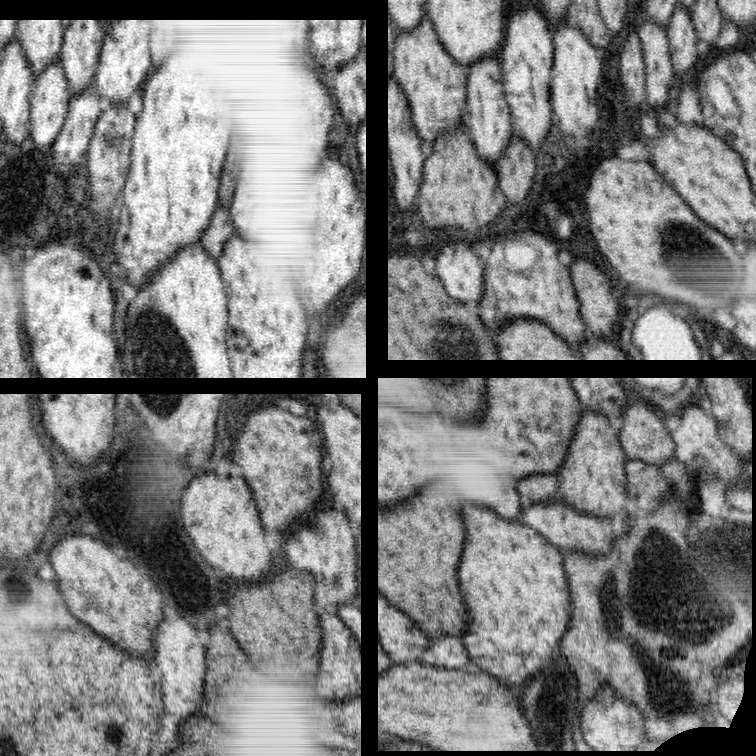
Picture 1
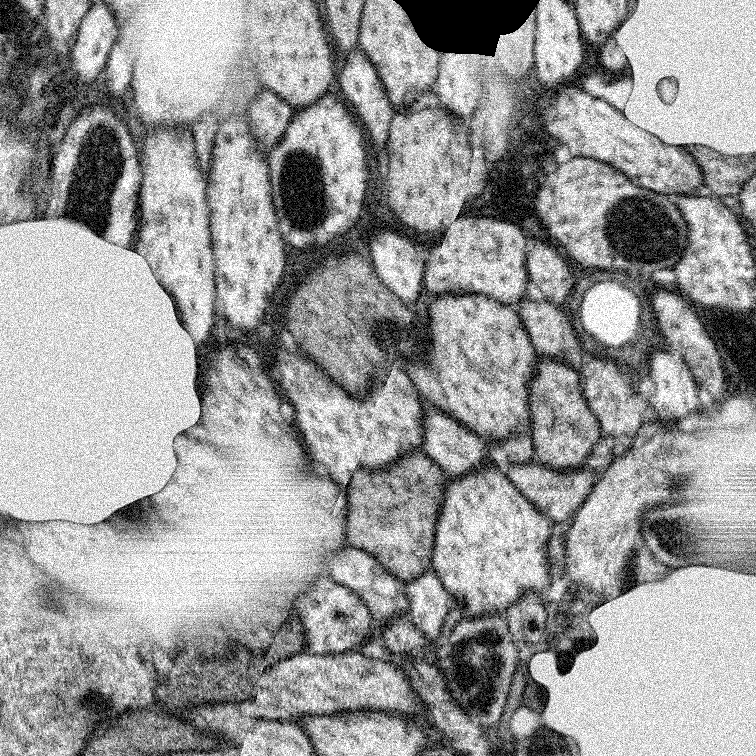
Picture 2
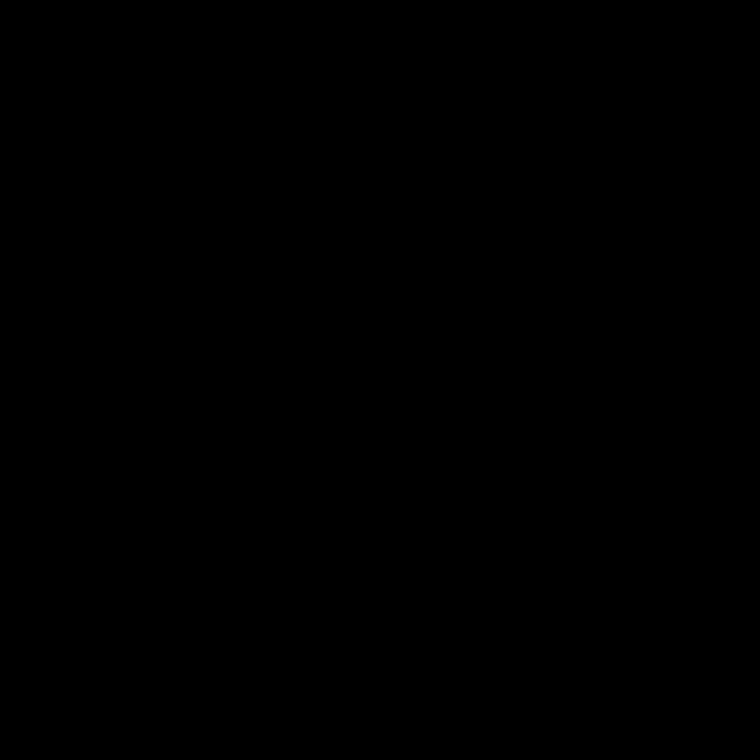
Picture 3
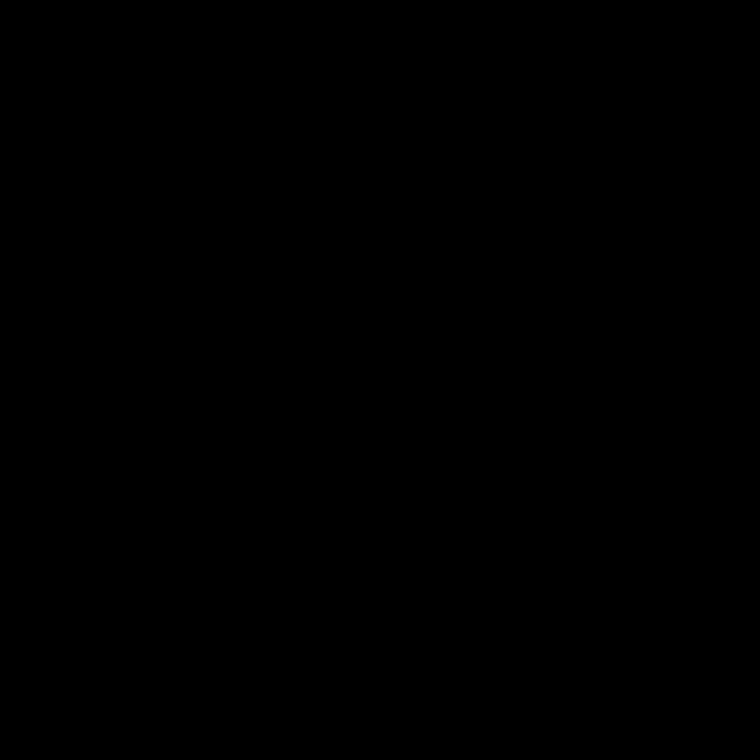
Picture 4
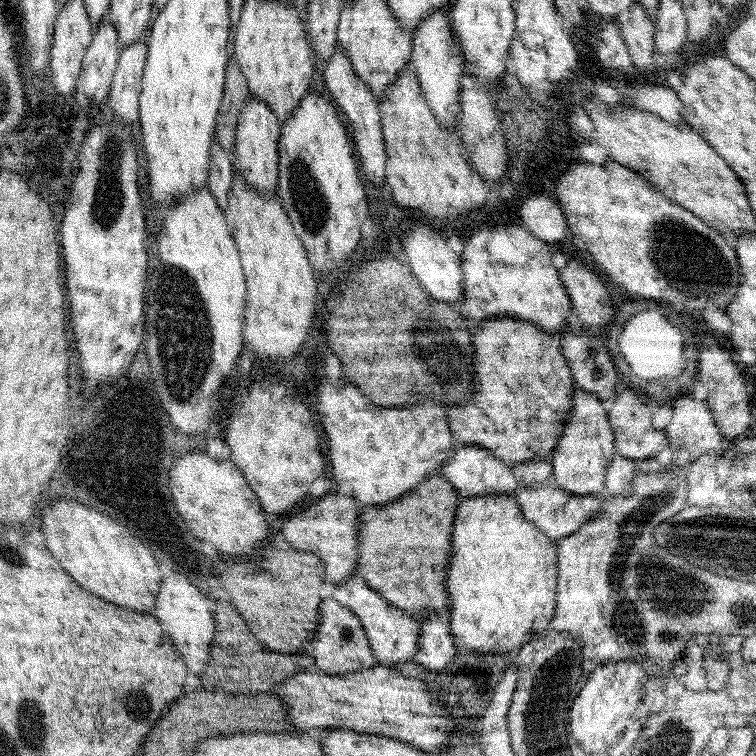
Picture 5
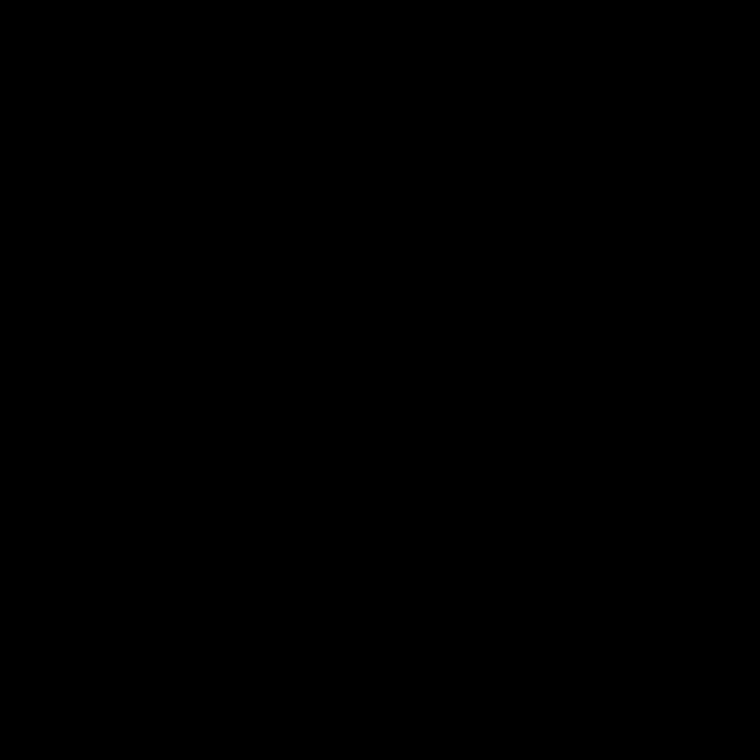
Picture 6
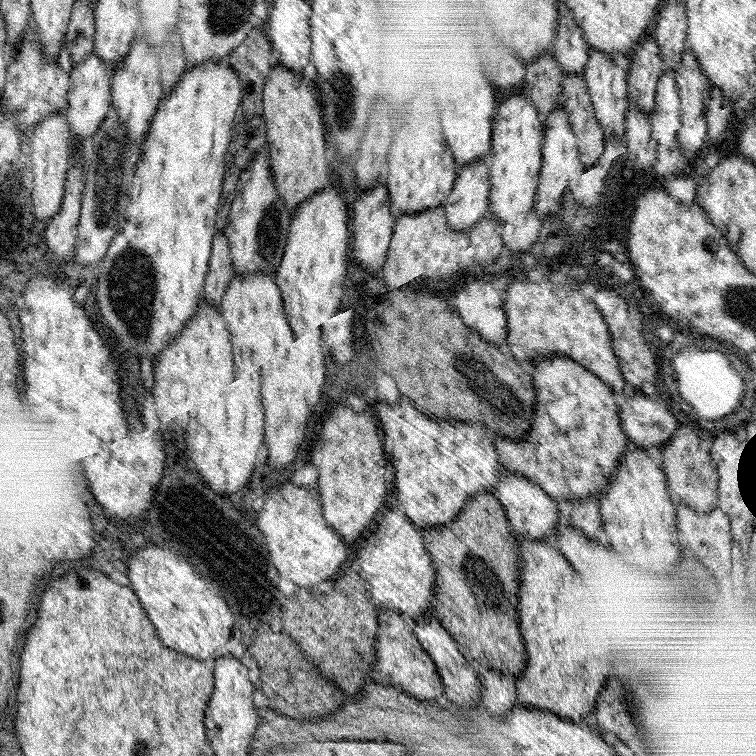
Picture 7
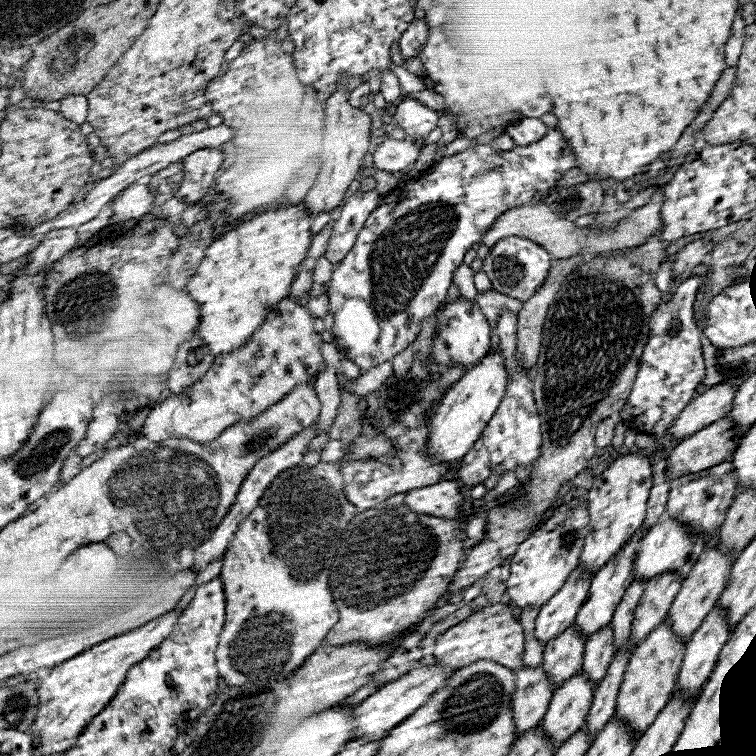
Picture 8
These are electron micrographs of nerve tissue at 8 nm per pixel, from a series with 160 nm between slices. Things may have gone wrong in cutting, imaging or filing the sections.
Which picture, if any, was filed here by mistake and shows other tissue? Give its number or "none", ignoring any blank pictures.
8

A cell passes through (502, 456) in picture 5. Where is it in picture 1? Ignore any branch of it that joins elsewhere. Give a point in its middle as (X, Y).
(531, 410)

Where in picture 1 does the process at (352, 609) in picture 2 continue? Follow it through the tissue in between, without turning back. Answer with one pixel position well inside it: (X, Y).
(343, 674)

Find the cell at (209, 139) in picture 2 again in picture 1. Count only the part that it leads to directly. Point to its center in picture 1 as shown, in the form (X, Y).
(221, 225)

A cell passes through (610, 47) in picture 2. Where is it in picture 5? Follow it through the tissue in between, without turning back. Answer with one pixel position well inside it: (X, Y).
(614, 56)

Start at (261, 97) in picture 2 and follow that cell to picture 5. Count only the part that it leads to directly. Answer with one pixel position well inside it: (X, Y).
(256, 158)

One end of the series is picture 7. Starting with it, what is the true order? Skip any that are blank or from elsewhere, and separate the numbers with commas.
7, 1, 5, 2

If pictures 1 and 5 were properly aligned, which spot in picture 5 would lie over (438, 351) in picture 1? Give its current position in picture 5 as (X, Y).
(443, 373)

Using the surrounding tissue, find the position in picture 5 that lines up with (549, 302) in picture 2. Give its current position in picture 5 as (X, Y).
(571, 314)

